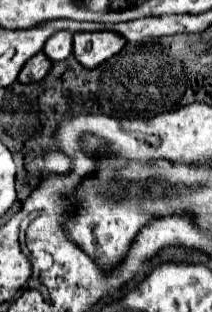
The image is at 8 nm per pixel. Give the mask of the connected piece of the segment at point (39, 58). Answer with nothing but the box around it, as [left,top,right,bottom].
[19,51,53,83]

